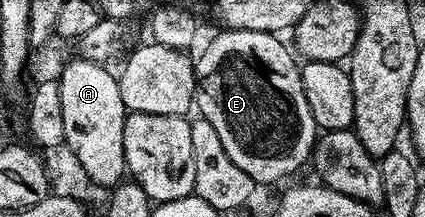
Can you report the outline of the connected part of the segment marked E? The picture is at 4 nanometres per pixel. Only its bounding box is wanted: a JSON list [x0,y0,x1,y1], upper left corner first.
[194,28,318,186]

